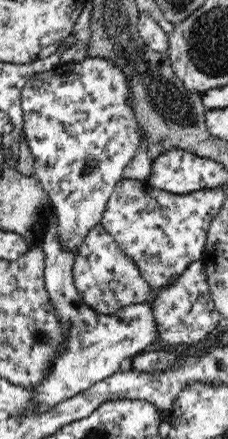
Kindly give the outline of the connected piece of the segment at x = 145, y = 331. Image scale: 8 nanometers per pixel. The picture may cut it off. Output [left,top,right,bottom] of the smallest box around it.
[33,211,161,414]

